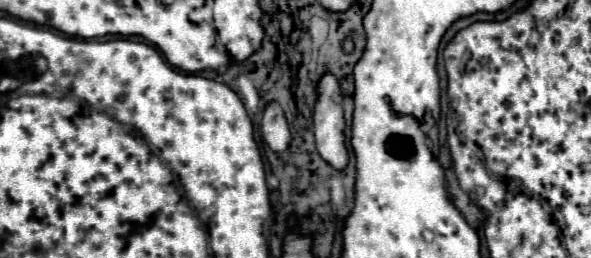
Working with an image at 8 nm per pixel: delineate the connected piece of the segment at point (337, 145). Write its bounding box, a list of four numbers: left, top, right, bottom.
[312,73,348,171]

